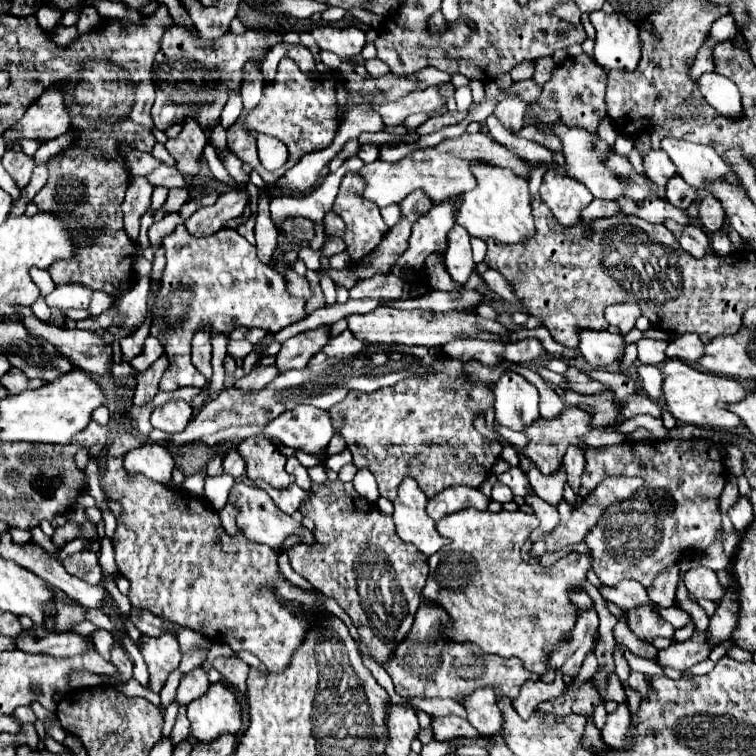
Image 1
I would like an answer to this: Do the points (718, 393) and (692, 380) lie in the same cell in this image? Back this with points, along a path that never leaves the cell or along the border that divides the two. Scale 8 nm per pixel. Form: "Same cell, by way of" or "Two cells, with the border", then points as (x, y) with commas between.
Same cell, by way of (707, 395)

